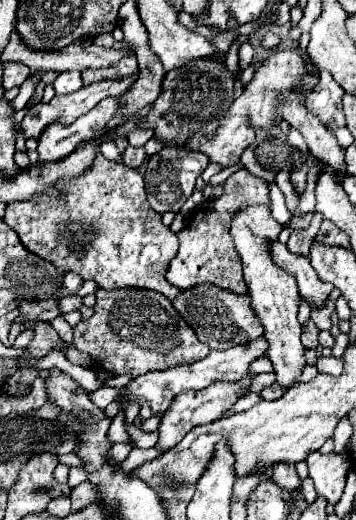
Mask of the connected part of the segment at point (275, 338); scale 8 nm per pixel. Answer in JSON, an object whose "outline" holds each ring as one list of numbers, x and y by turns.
{"outline":[[253,205,237,211,231,223,231,235,235,239,235,249,243,261,245,271,245,283,251,295,251,307,257,311,257,319,261,319,261,325,265,327,265,339,269,339,269,351,267,357,271,359,277,375,277,383,285,389,293,387,297,379,301,377,301,371,305,367,305,347,301,345,301,325,297,321,297,307,299,307,299,291,293,275,279,269,267,251,267,243,271,239,277,239,281,233,281,223,277,223,271,217,269,207,265,205]]}

